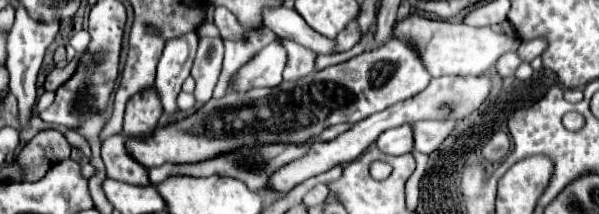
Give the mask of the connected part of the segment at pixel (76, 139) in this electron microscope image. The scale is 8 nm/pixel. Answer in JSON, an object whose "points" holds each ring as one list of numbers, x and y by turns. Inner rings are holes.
{"points":[[69,129,65,134,65,138,67,139,70,145,79,148,82,155,84,155,86,158,90,157,91,147,89,146,85,138,82,137,79,133,77,133,73,129]]}

